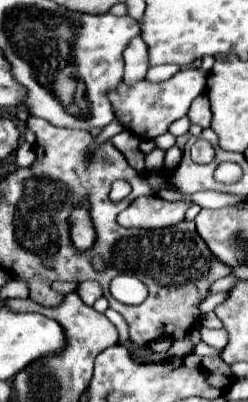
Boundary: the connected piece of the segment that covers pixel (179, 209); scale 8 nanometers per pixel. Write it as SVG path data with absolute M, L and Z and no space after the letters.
M138 197L118 215L118 223L124 227L162 229L181 222L190 206L187 200L169 202L160 197Z

